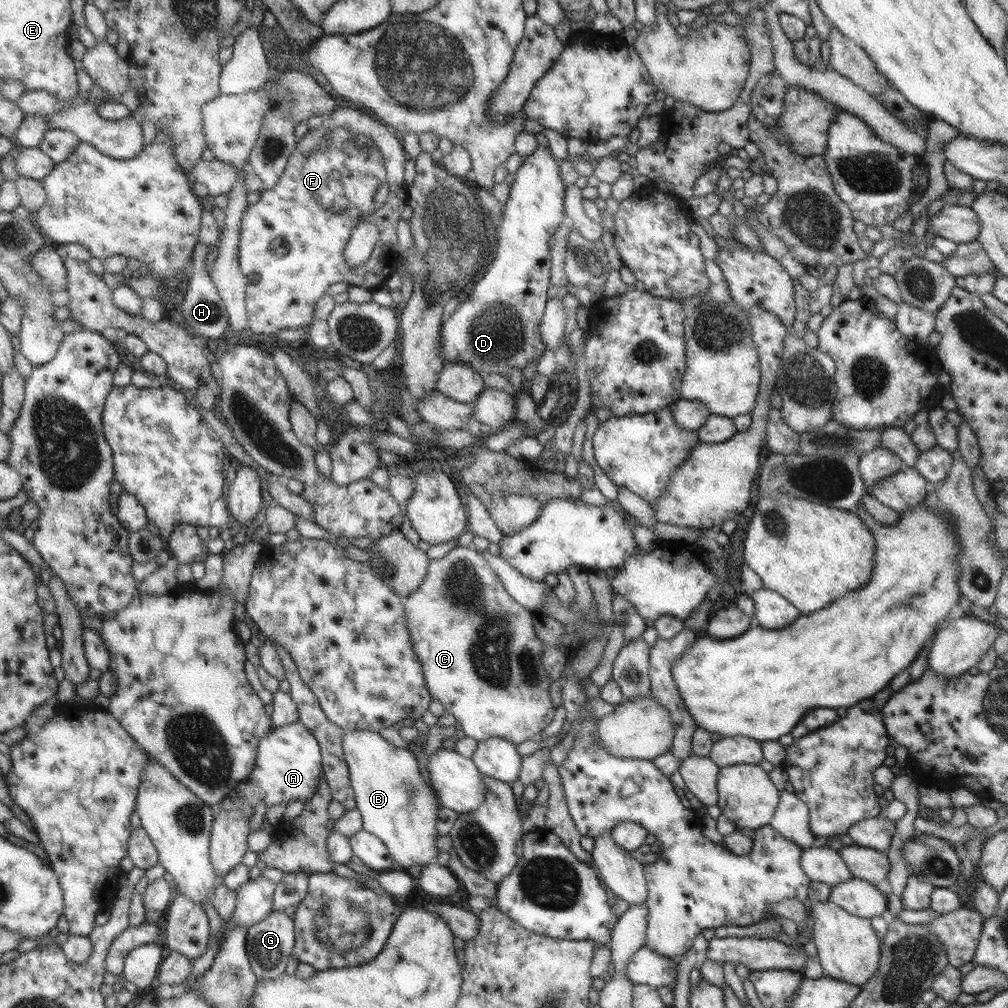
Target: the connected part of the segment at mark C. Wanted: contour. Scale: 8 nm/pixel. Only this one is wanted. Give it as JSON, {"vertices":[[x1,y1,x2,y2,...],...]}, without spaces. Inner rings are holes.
{"vertices":[[470,545,467,547,453,547,442,558,433,559,428,562,427,572,422,583,417,586,417,591,402,599,403,612,406,620,412,647,422,666,423,678,428,693,433,700,443,705,445,711,452,714,457,720,457,727,463,730,465,737,473,738,477,743,489,738,501,738,513,746,525,740,532,740,539,736,545,726,553,720,555,706,549,699,550,676,540,661,543,643,535,635,533,629,533,618,530,611,523,609,517,602,513,601,504,590,502,582,497,578,493,569,487,564,485,557]]}

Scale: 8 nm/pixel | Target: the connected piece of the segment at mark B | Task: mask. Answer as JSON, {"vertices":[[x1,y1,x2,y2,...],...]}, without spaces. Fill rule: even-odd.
{"vertices":[[368,730,344,732,341,746,362,829,385,845,390,858,402,870,409,870,411,866,423,868,437,862,435,818,441,806,434,790,423,780,415,756,406,748,394,747,377,732]]}

